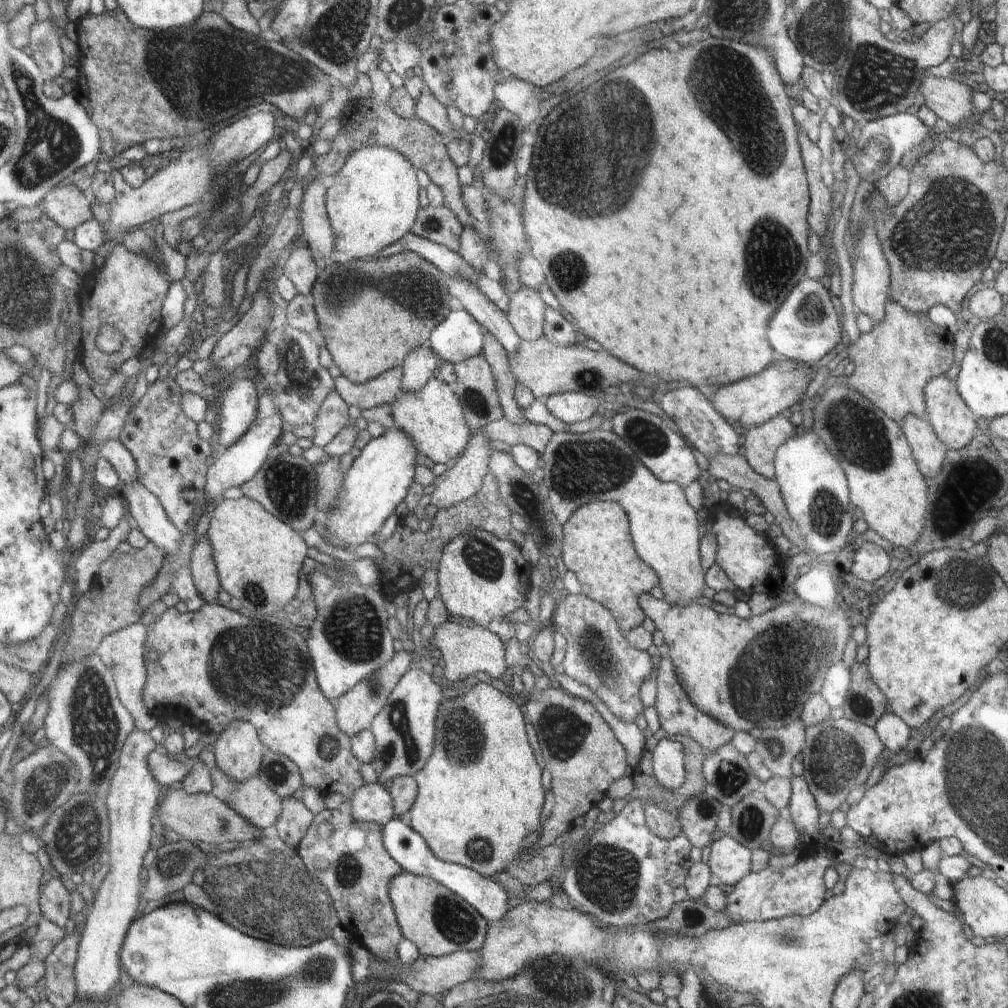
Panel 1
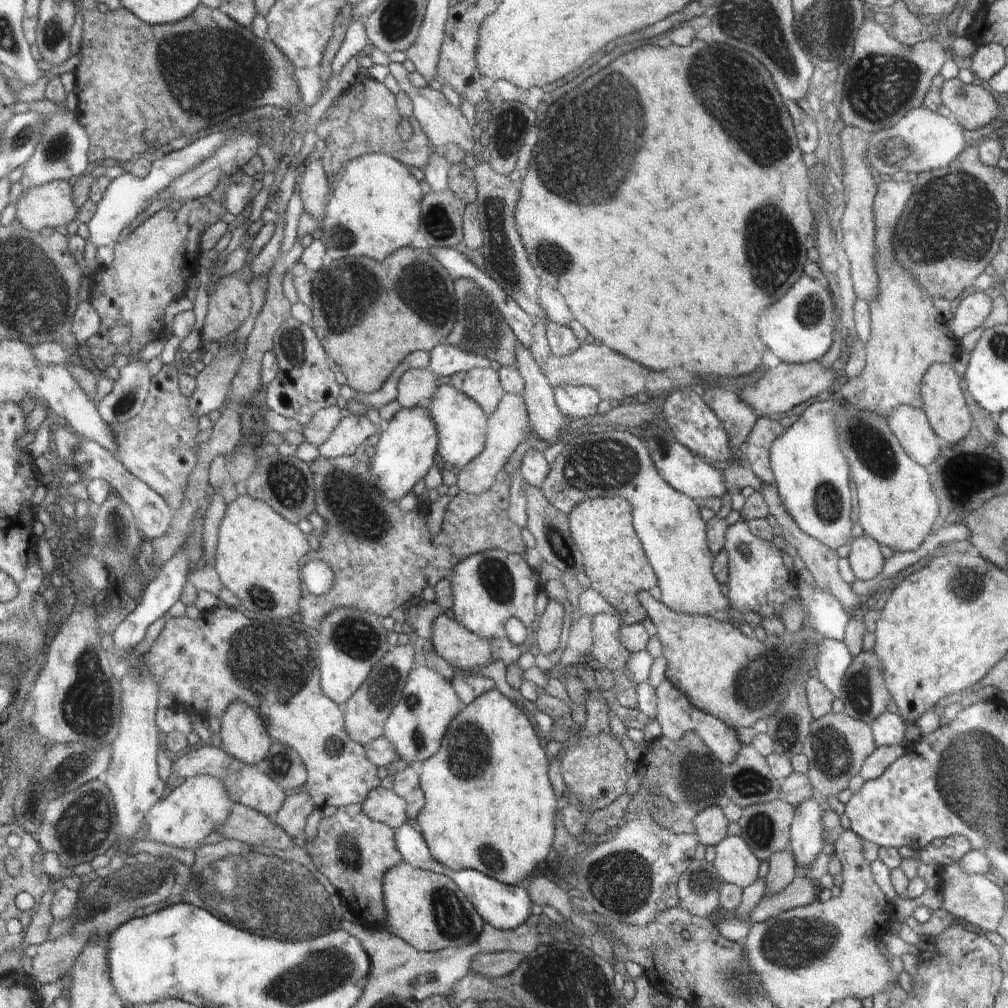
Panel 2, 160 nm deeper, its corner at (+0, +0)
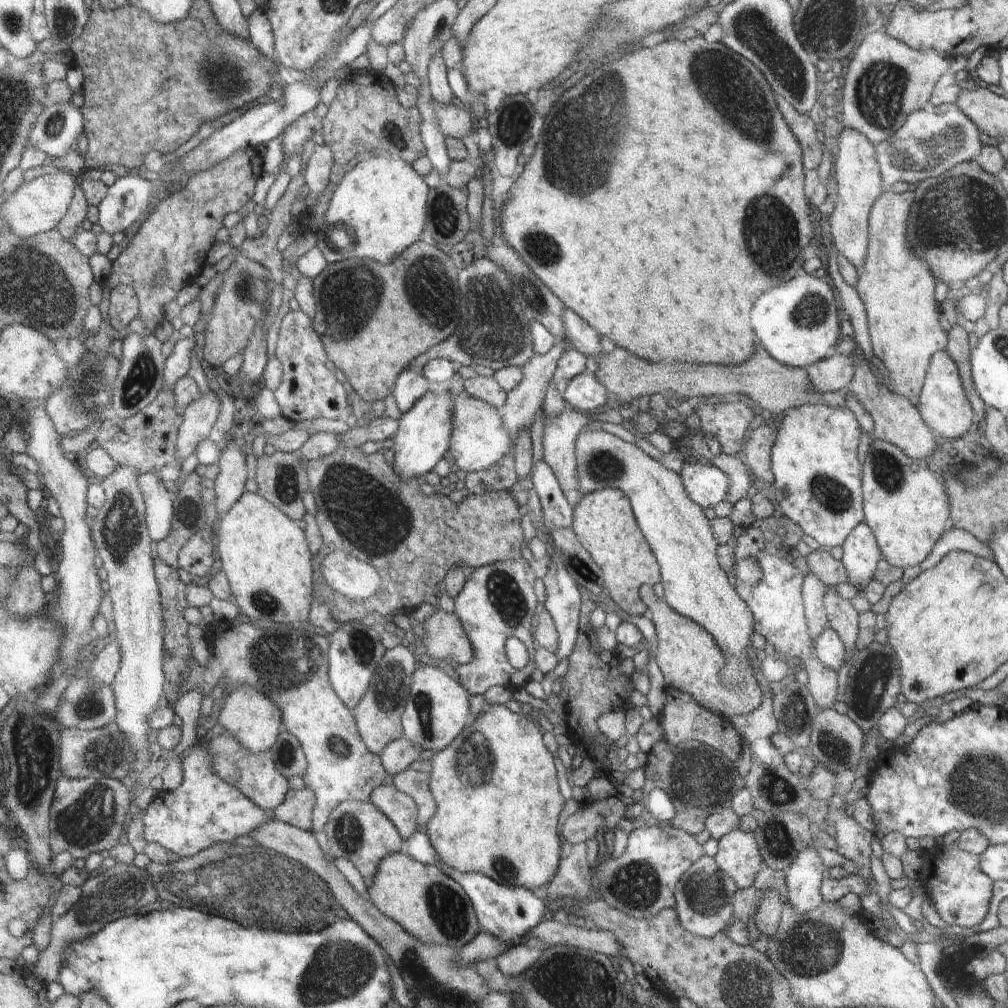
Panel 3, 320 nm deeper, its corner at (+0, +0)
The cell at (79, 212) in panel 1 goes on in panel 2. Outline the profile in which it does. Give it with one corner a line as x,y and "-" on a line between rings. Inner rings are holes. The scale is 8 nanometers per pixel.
56,180
38,188
26,187
17,217
35,232
57,231
76,220
78,209
72,202
72,186

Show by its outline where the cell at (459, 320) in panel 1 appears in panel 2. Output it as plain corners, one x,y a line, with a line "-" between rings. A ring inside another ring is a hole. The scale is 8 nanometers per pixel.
448,339
440,340
435,348
429,353
429,370
434,374
434,377
453,376
458,372
469,372
474,368
497,368
497,365
490,361
486,356
480,354
468,354
456,346
452,346

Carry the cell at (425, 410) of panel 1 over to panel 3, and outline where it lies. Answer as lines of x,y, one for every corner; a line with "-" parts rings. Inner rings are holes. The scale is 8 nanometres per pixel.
467,394
458,395
452,414
451,448
448,458
458,470
479,472
491,468
510,450
510,432
504,428
500,411

